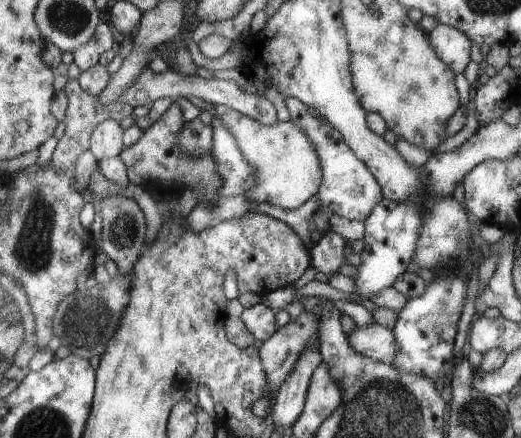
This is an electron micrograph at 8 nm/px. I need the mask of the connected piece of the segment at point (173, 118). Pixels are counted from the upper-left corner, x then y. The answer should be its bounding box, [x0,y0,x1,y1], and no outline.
[117,102,220,203]

